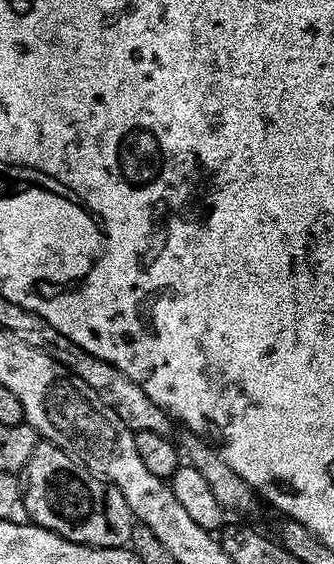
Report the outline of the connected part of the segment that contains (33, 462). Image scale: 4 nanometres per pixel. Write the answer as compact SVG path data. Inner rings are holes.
M39 442L36 450L32 450L32 458L28 458L24 469L22 497L33 523L39 524L41 528L46 528L58 536L63 536L66 540L77 544L87 544L93 548L124 548L129 545L132 526L136 521L130 512L128 502L124 502L120 490L107 484L98 476L93 476L87 468L77 464L55 444Z

